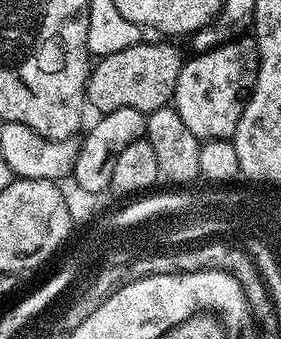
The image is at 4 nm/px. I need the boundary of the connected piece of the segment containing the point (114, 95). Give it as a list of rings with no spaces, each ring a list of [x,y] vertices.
[[[142,41],[135,46],[128,46],[118,53],[102,56],[91,68],[88,83],[85,86],[86,100],[90,103],[105,103],[105,107],[125,107],[139,109],[148,114],[166,106],[175,93],[179,73],[183,62],[172,42],[148,43]]]

